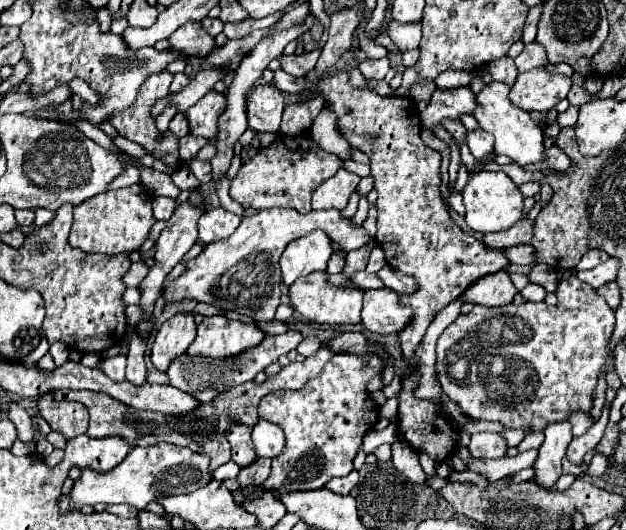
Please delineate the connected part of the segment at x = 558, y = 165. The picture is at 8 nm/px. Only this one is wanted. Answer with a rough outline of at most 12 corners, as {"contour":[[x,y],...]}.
{"contour":[[554,145],[544,149],[544,163],[526,171],[566,171],[570,159]]}

